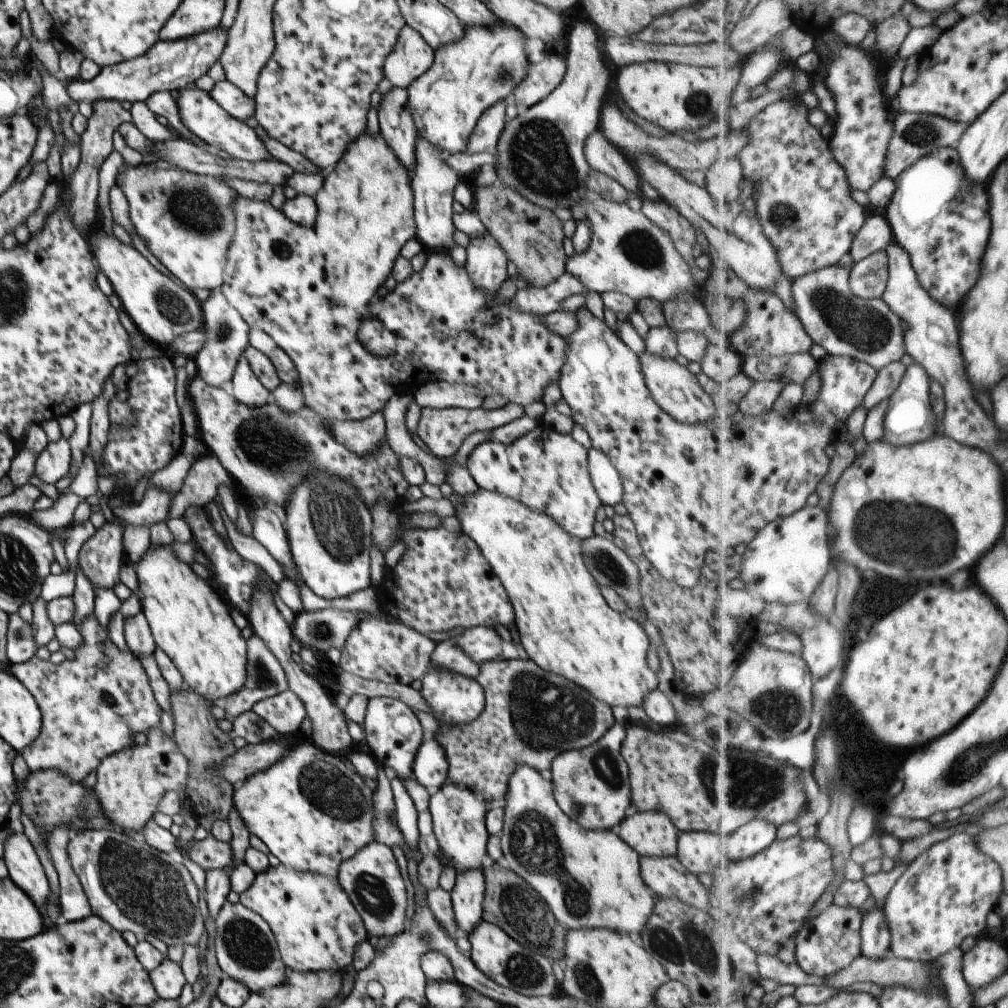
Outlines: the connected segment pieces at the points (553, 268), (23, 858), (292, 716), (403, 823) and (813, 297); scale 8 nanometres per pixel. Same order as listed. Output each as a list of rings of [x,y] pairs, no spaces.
[[[497,180],[493,185],[473,187],[473,208],[477,212],[479,219],[490,234],[498,241],[504,249],[509,260],[517,266],[518,274],[526,278],[528,286],[546,287],[550,282],[562,274],[562,265],[567,260],[565,253],[563,222],[554,216],[553,212],[544,209],[543,206],[535,205],[527,198],[511,189],[511,186]]]
[[[12,833],[4,842],[3,859],[7,866],[9,877],[34,901],[34,904],[39,908],[39,913],[44,917],[45,928],[53,929],[56,923],[52,923],[47,917],[45,904],[50,891],[50,884],[46,879],[44,868],[34,851],[30,840],[24,833]]]
[[[289,688],[253,704],[251,711],[271,724],[277,730],[278,736],[290,738],[301,736],[300,724],[307,717],[304,703]]]
[[[394,776],[394,778],[390,780],[390,784],[395,802],[395,820],[412,854],[414,849],[418,849],[419,841],[417,810],[408,791],[404,788],[398,776]]]
[[[848,260],[840,265],[829,266],[819,270],[817,273],[810,273],[804,277],[791,279],[795,312],[809,330],[810,336],[816,343],[827,348],[830,356],[844,355],[857,358],[871,364],[878,370],[882,370],[884,366],[890,366],[902,360],[906,353],[909,352],[907,349],[907,334],[904,334],[904,330],[902,330],[903,318],[896,314],[889,303],[882,297],[866,300],[854,294],[851,286],[853,268],[854,262]]]

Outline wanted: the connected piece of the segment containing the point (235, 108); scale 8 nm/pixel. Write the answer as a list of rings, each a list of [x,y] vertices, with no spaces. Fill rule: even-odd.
[[[227,79],[217,82],[209,93],[230,116],[239,121],[246,122],[250,116],[254,116],[255,100]]]

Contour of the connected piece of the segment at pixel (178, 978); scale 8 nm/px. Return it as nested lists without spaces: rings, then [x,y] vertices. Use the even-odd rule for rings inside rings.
[[[165,958],[149,977],[159,998],[176,1000],[186,984],[186,978],[180,965],[169,958]]]

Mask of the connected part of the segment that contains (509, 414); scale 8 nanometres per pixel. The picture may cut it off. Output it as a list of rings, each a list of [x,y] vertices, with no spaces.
[[[510,403],[499,409],[486,411],[485,409],[463,409],[462,407],[449,409],[421,408],[421,417],[417,428],[420,438],[430,448],[432,454],[440,459],[454,456],[462,446],[464,439],[472,433],[489,430],[507,425],[524,414],[523,406]]]

